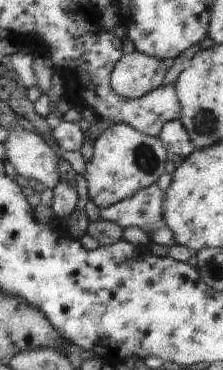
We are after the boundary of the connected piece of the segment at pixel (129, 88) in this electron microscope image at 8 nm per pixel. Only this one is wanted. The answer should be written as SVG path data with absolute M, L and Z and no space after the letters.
M135 49L125 54L111 74L111 88L123 98L141 98L163 85L167 70L159 65L163 60L141 54Z

